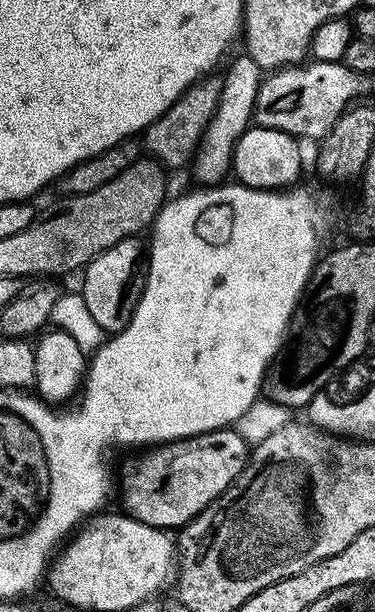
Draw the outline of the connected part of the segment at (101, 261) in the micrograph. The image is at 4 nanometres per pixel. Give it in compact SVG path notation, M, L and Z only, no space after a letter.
M139 237L123 238L114 248L102 252L83 271L84 287L82 293L90 316L104 329L105 335L115 336L127 328L136 311L136 305L144 291L148 279L149 251L140 243Z

